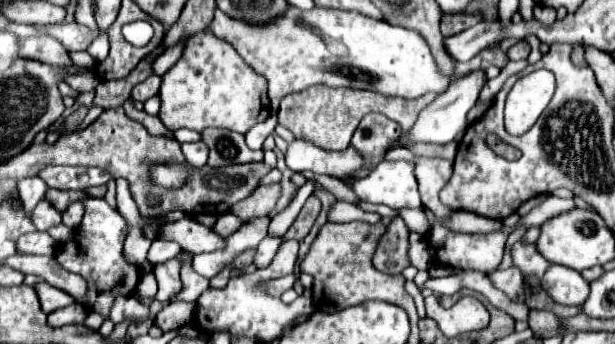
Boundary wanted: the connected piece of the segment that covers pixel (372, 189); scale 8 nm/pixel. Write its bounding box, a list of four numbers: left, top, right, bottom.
[351,160,421,208]

